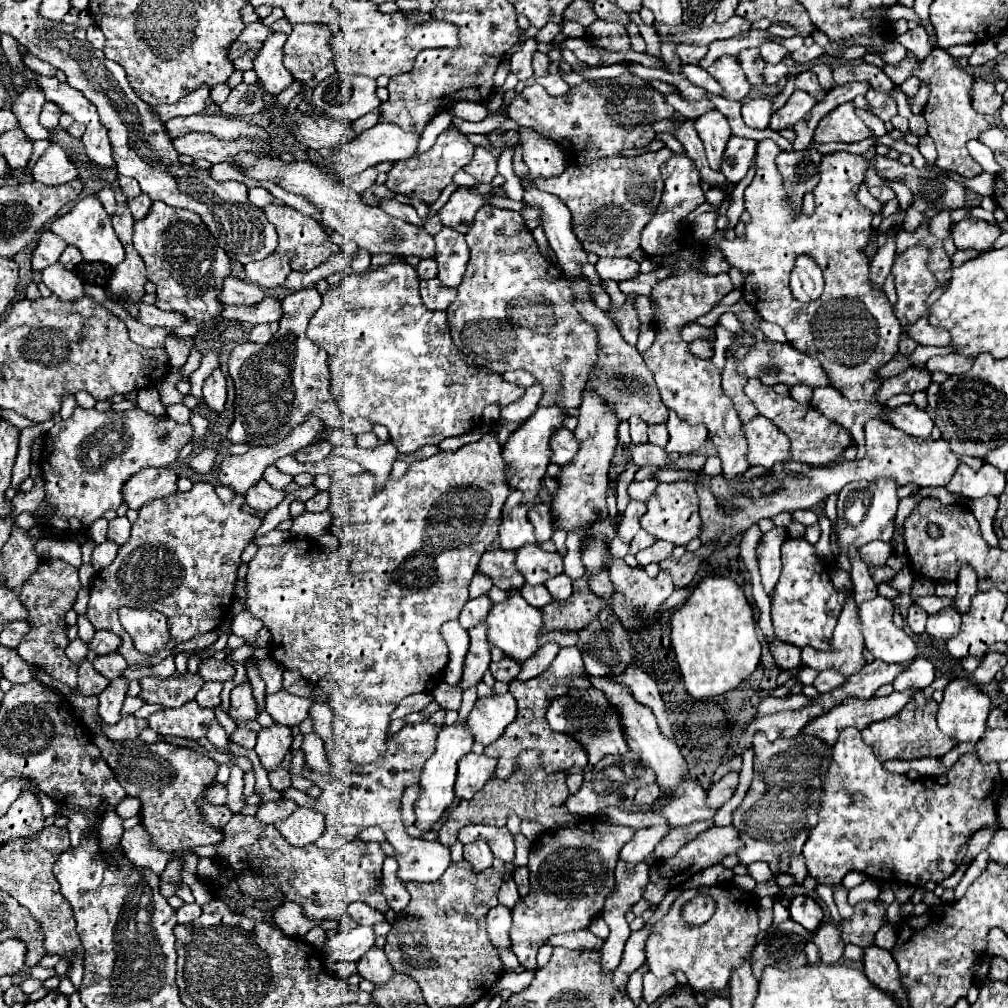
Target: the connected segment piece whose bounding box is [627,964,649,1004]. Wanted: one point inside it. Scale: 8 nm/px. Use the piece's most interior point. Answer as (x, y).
(634, 985)

